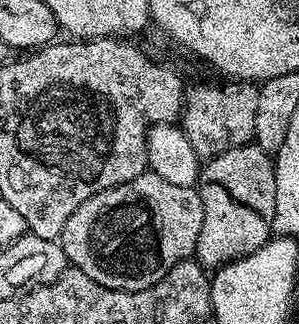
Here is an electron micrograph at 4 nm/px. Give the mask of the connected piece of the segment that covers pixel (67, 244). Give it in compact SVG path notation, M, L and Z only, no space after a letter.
M143 173L132 181L88 197L88 201L68 217L60 242L66 262L73 270L88 273L92 281L113 291L139 291L156 285L177 263L193 256L200 237L200 225L204 225L204 205L201 194L194 187L171 185L164 177Z

